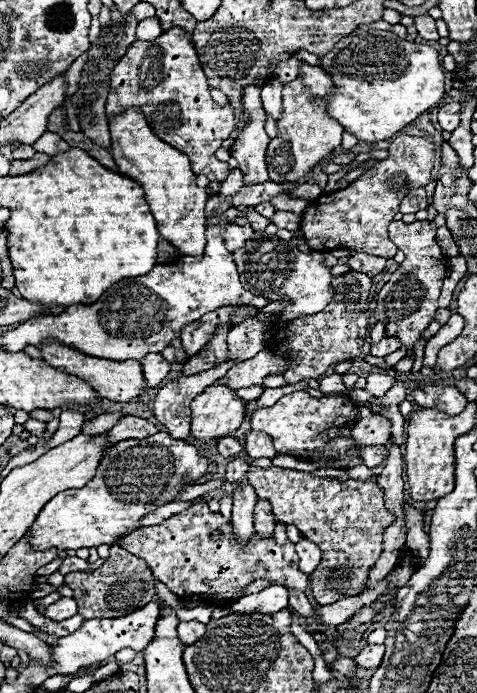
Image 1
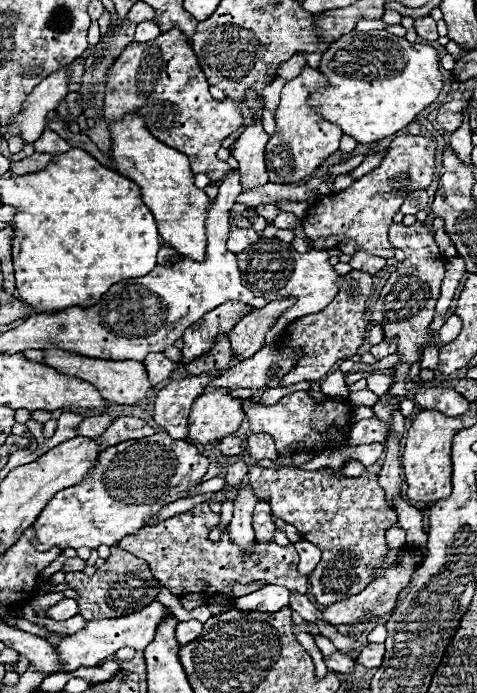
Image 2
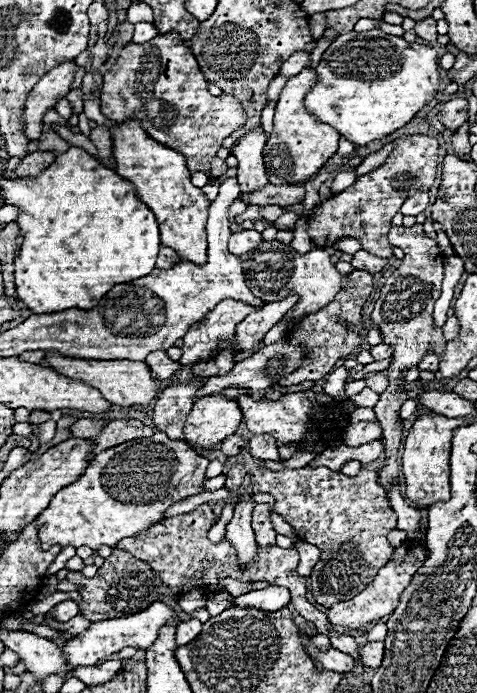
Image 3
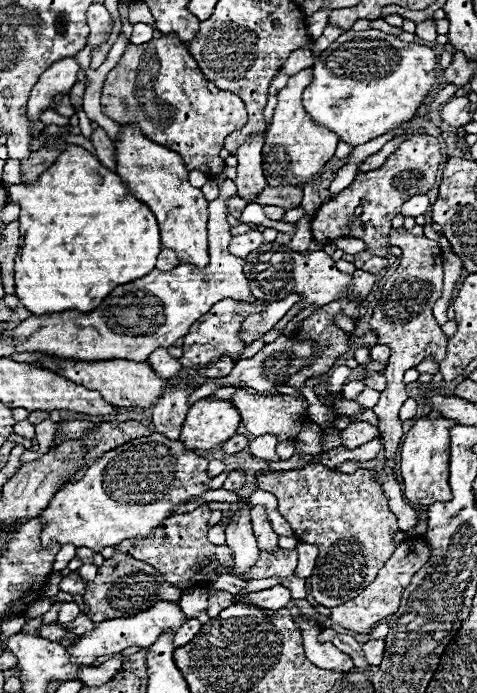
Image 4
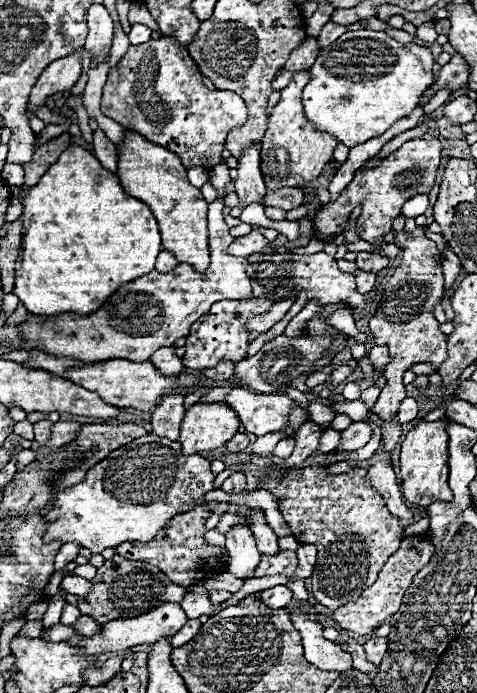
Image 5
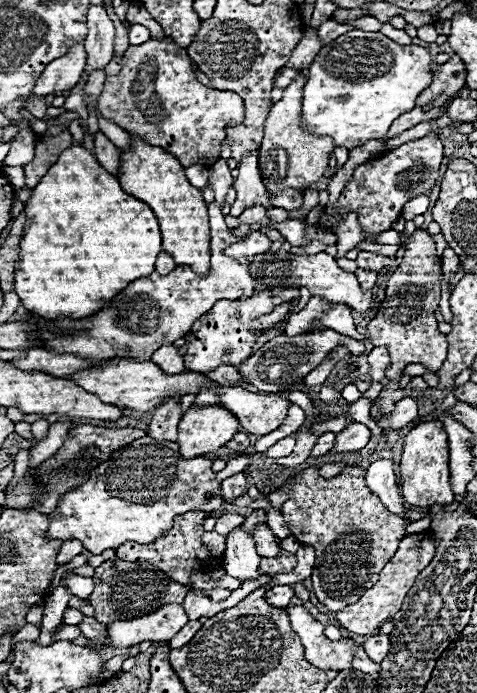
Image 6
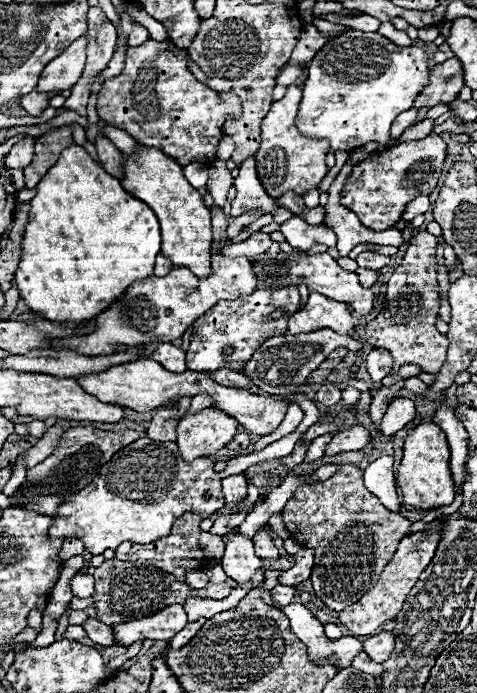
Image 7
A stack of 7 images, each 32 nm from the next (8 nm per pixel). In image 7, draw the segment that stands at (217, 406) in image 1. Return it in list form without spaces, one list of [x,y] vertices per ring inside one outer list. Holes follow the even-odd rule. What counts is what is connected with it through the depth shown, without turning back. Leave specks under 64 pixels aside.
[[[204,408],[198,412],[188,412],[178,422],[180,454],[184,460],[194,460],[200,456],[216,454],[224,448],[236,434],[238,424],[226,412],[218,408]]]

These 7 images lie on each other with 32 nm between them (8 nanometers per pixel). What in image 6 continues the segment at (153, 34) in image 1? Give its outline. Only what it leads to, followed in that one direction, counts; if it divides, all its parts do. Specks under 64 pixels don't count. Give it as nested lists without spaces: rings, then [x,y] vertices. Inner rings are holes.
[[[132,24],[128,36],[130,36],[130,44],[138,46],[138,44],[144,44],[144,42],[150,40],[150,30],[146,26],[142,26],[142,24]]]

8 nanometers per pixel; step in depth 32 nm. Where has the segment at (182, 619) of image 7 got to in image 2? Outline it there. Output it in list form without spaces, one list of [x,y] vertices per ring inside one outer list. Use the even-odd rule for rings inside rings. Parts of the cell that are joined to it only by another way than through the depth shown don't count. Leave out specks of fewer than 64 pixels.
[[[160,602],[148,604],[148,608],[142,608],[140,612],[122,616],[122,618],[102,618],[102,620],[88,620],[84,630],[60,638],[60,644],[56,646],[56,652],[60,652],[60,672],[74,672],[80,666],[96,666],[100,660],[106,660],[108,656],[116,654],[120,648],[134,648],[144,650],[156,636],[156,628],[166,616],[166,606]]]

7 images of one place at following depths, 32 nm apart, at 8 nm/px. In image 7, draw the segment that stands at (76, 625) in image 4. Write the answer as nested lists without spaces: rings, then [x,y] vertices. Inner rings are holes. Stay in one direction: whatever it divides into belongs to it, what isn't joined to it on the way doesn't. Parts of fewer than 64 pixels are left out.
[[[88,618],[88,620],[82,624],[82,628],[86,630],[86,636],[88,636],[92,642],[96,642],[96,644],[100,644],[100,646],[112,646],[112,644],[114,644],[112,628],[106,626],[106,624],[102,624],[102,622],[98,622],[96,618]]]

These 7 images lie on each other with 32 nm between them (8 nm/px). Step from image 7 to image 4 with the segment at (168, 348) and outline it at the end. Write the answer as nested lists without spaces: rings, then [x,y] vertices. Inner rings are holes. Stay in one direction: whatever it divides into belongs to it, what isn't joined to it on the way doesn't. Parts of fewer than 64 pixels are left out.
[[[158,348],[156,352],[152,352],[152,356],[148,356],[146,362],[148,362],[148,364],[152,366],[152,370],[154,370],[160,378],[164,378],[164,380],[176,376],[176,374],[180,372],[180,368],[182,368],[182,364],[180,364],[176,358],[172,358],[166,348]]]

